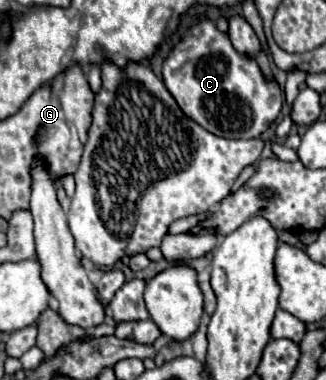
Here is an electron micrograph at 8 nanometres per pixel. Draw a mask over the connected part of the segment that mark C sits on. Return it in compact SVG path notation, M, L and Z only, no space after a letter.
M207 17L197 21L195 25L191 25L183 33L179 43L173 45L173 49L169 51L169 55L163 61L161 73L163 73L163 81L169 89L169 93L175 97L181 111L217 137L255 139L263 131L269 129L269 125L277 119L277 115L283 107L283 91L277 85L277 81L267 79L253 57L247 57L247 55L235 51L229 41L229 35L219 31L217 25L213 21L209 21Z

